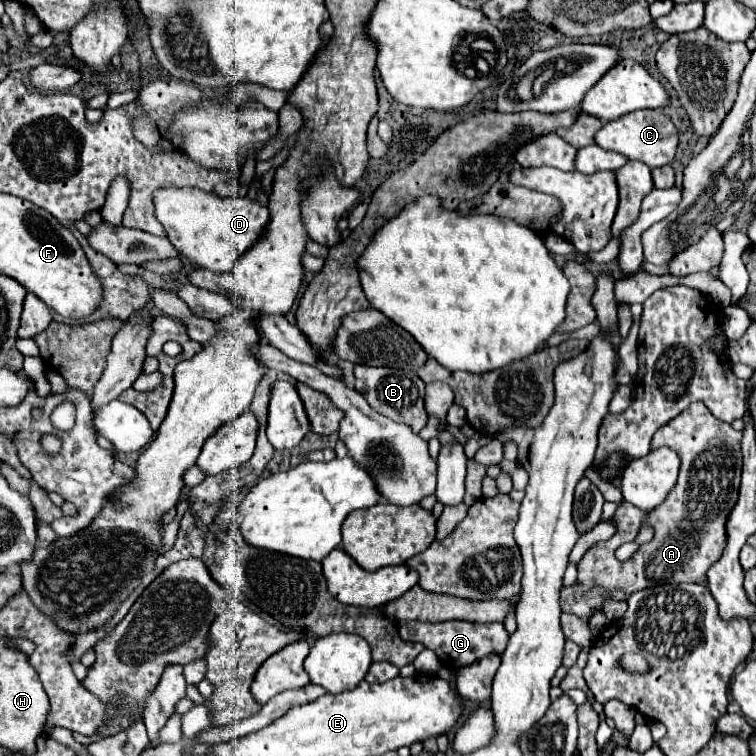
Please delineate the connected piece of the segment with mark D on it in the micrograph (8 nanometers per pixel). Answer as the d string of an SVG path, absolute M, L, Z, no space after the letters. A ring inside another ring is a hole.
M161 187L161 189L155 189L153 205L155 205L155 217L163 225L167 239L173 243L173 247L181 255L185 255L193 265L203 267L203 269L211 269L217 273L231 271L231 267L235 267L235 263L239 261L239 255L243 255L263 235L263 229L269 221L267 207L263 207L255 199L239 197L239 195L219 197L219 195L213 195L213 193L197 189L197 187Z

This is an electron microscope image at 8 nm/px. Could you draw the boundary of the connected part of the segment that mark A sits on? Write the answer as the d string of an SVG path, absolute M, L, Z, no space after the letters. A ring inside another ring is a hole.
M699 401L691 403L675 419L671 419L671 423L663 425L653 435L651 449L669 447L679 455L681 471L677 485L667 497L667 503L659 505L649 515L643 515L643 511L635 505L621 503L613 517L619 527L617 533L609 541L591 547L581 559L577 583L561 589L561 611L589 619L593 611L603 609L605 599L627 601L631 593L647 589L649 583L699 583L707 587L707 571L723 555L727 545L725 523L739 497L739 439L741 431L735 431L731 425L715 419L707 405ZM645 519L655 527L653 541L641 545L629 561L619 561L615 557L615 549L627 541L633 541Z

